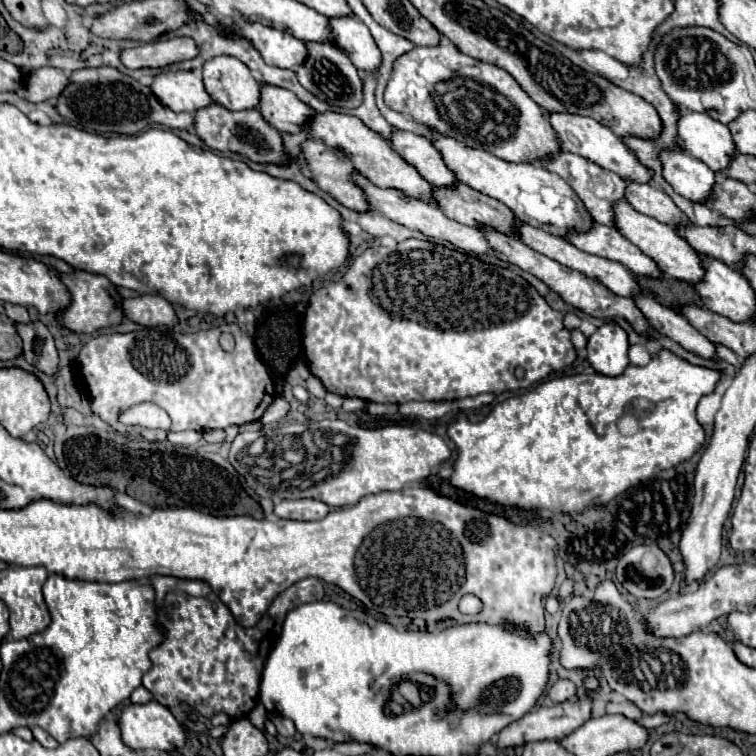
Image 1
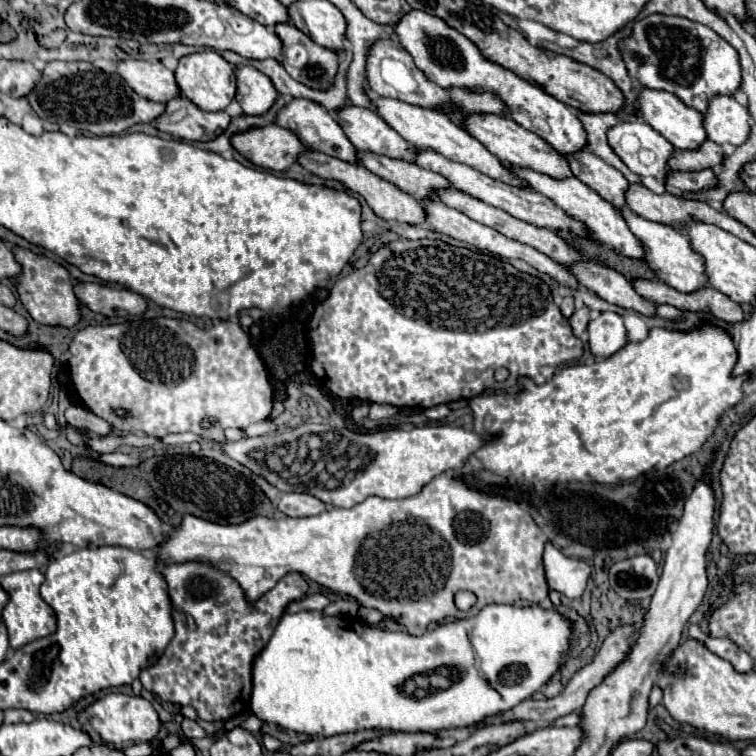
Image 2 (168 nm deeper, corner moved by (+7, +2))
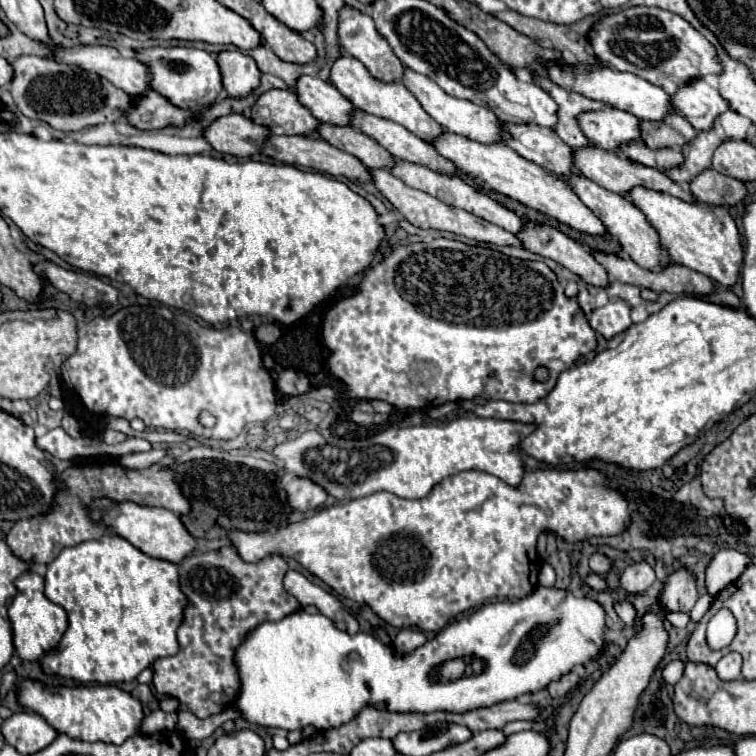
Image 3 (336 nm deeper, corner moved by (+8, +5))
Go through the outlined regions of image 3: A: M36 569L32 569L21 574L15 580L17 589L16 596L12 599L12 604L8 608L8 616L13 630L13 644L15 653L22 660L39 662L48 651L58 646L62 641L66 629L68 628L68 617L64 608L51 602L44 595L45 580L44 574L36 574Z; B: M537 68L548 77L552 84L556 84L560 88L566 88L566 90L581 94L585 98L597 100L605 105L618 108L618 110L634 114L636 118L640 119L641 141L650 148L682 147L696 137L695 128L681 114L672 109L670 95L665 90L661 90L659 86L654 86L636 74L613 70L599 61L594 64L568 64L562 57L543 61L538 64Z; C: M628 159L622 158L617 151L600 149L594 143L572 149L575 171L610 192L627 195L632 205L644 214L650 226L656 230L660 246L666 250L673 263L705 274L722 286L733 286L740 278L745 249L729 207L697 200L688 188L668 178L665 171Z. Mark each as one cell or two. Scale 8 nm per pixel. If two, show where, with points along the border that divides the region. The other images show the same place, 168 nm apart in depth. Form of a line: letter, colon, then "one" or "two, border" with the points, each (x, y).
A: one
B: two, border (671, 108), (662, 120), (640, 119)
C: two, border (627, 194), (635, 185), (639, 184), (658, 191), (665, 191), (686, 201), (695, 200)

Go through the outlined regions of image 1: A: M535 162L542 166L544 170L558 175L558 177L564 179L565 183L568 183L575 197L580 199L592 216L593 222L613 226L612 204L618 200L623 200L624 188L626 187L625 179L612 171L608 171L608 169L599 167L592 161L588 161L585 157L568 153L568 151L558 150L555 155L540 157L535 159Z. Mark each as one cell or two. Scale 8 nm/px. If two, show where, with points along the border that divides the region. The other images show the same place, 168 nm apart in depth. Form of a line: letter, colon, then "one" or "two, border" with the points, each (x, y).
A: one

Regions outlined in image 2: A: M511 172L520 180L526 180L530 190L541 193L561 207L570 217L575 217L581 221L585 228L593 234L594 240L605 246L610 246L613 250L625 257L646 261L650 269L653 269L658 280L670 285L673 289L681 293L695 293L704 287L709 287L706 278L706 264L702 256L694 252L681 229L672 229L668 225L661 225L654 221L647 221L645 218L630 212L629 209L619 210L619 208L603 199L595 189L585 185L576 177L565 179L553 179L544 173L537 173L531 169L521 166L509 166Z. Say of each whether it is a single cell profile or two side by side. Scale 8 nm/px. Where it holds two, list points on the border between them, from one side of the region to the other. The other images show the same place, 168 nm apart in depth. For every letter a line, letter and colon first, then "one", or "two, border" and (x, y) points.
A: two, border (619, 210), (628, 228), (641, 241), (645, 249), (646, 260)

